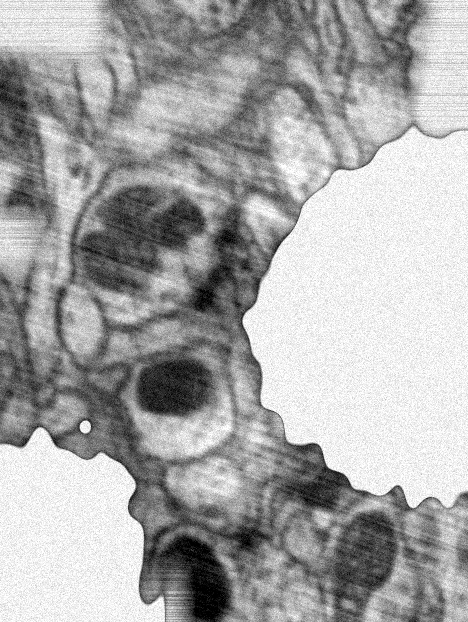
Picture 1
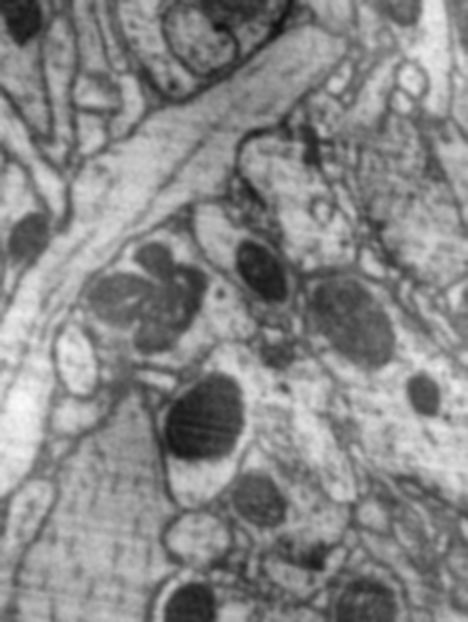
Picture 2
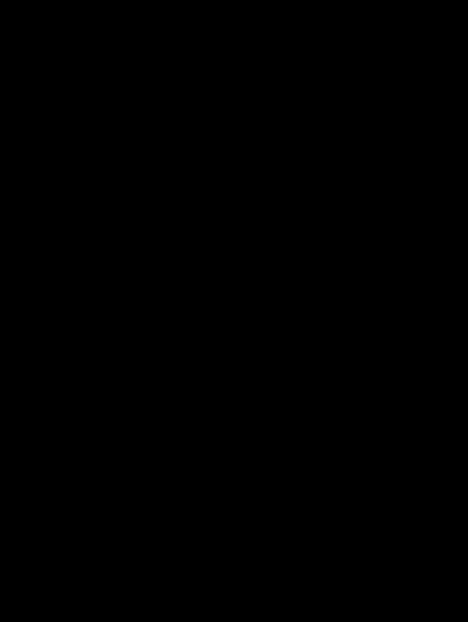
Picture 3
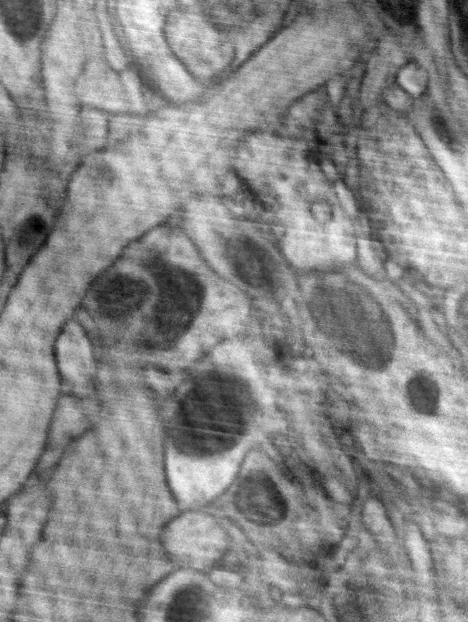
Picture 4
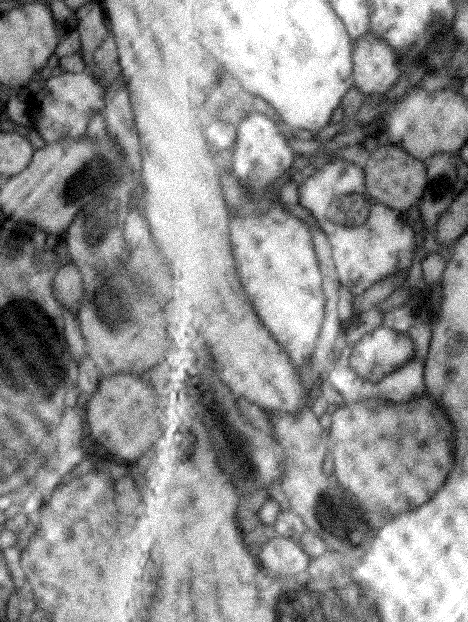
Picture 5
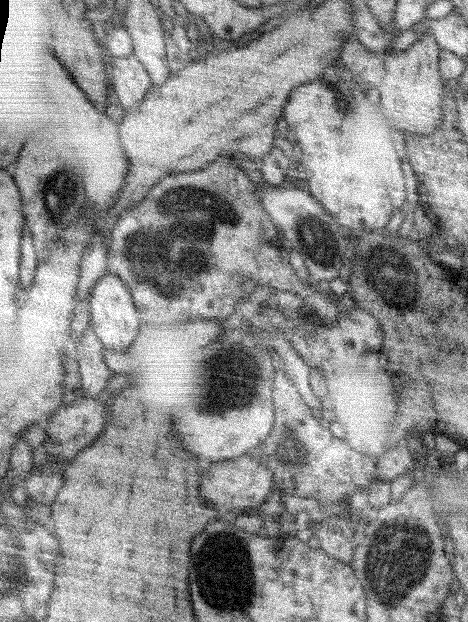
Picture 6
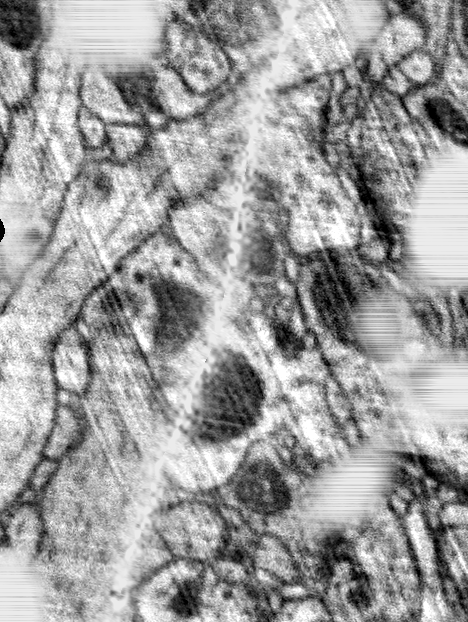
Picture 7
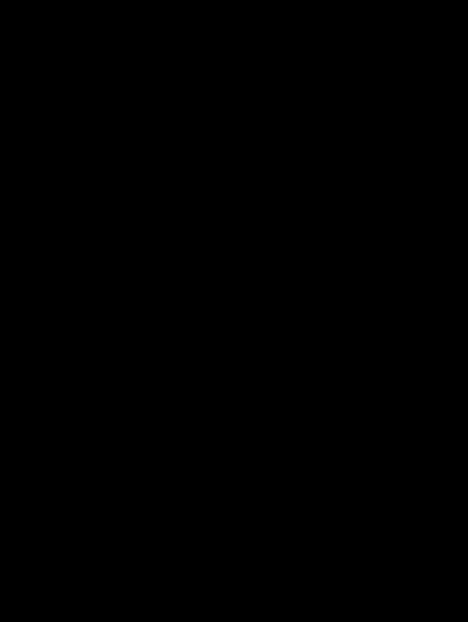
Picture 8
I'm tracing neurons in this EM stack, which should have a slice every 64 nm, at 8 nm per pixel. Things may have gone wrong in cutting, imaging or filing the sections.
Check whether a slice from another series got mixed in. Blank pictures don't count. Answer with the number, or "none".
5

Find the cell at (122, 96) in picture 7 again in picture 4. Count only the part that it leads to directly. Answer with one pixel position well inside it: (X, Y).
(101, 86)

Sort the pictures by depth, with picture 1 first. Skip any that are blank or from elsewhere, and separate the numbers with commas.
1, 6, 2, 4, 7

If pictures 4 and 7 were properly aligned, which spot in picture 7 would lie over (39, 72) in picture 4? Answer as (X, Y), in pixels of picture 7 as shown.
(35, 82)

